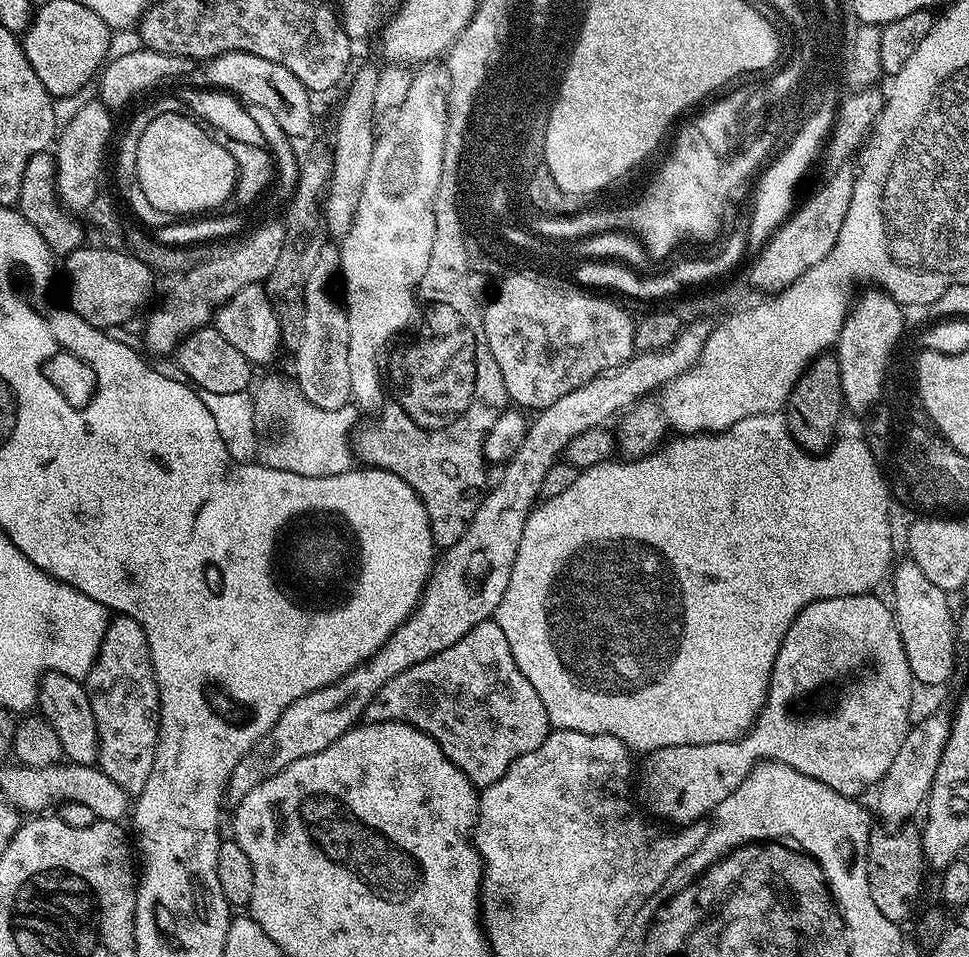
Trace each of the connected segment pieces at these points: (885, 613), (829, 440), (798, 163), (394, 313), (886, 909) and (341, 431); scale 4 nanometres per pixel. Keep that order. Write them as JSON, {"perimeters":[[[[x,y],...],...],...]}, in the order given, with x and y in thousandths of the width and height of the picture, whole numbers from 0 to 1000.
{"perimeters":[[[[897,621],[848,625],[836,629],[836,633],[824,641],[815,658],[811,658],[807,675],[797,693],[788,740],[776,762],[763,773],[672,783],[666,789],[669,791],[665,794],[665,804],[658,807],[658,828],[665,831],[666,841],[673,840],[672,852],[693,863],[725,858],[725,853],[734,854],[739,843],[766,821],[776,804],[791,794],[813,798],[857,821],[857,825],[865,825],[870,832],[888,834],[895,823],[903,824],[914,805],[918,805],[918,796],[923,796],[927,783],[931,781],[931,771],[937,766],[942,751],[943,720],[939,692],[935,688],[922,636],[906,624]]],[[[862,371],[843,372],[834,380],[834,385],[818,403],[811,423],[813,448],[826,468],[839,474],[849,474],[859,467],[864,459],[863,442],[867,439],[867,429],[872,429],[871,413],[867,402],[867,388]]],[[[846,107],[846,117],[841,117],[837,121],[838,130],[826,138],[826,146],[817,152],[816,158],[797,176],[794,184],[787,183],[786,187],[780,191],[778,197],[778,208],[774,213],[774,229],[770,235],[770,259],[772,255],[773,269],[783,268],[789,255],[797,250],[797,246],[809,235],[810,230],[817,225],[819,212],[817,208],[821,205],[821,195],[826,192],[826,187],[834,180],[834,175],[838,171],[838,166],[845,164],[848,159],[848,152],[858,135],[859,126],[863,123],[863,113],[854,107]]],[[[432,75],[426,78],[425,89],[423,94],[419,94],[417,106],[409,110],[404,118],[405,126],[388,143],[365,232],[349,255],[352,265],[353,317],[360,336],[358,379],[361,381],[362,417],[376,428],[387,427],[397,417],[392,367],[399,362],[404,351],[411,350],[424,334],[426,338],[430,302],[436,295],[436,286],[440,286],[440,278],[444,278],[444,261],[448,261],[448,219],[456,190],[458,149],[464,135],[464,104],[455,80],[453,84],[446,75]]],[[[929,863],[924,867],[912,867],[916,869],[901,868],[896,885],[896,912],[898,913],[898,934],[902,938],[902,944],[906,946],[906,951],[913,959],[918,959],[926,963],[933,963],[933,960],[946,952],[945,944],[949,940],[949,927],[954,924],[954,879],[950,870],[945,869],[941,863]]],[[[277,393],[269,400],[267,398],[260,413],[265,444],[282,449],[280,462],[271,461],[267,467],[267,484],[279,490],[295,491],[320,499],[345,498],[364,488],[361,452],[372,433],[366,421],[357,421],[346,429],[328,426],[316,418],[298,396],[296,398],[289,393]]]]}

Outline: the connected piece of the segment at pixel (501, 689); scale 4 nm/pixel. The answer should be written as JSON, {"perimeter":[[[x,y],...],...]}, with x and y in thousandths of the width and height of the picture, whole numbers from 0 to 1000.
{"perimeter":[[[511,647],[493,650],[469,675],[402,708],[378,738],[375,751],[381,757],[415,754],[444,767],[456,788],[495,825],[514,817],[539,788],[555,784],[568,764],[563,738],[535,700]]]}

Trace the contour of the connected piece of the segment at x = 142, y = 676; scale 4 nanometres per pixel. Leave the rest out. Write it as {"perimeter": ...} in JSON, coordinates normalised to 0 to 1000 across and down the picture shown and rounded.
{"perimeter":[[[121,643],[112,647],[111,657],[105,667],[105,675],[86,716],[93,729],[93,742],[97,742],[97,754],[101,759],[103,772],[101,801],[109,809],[109,813],[122,817],[122,821],[126,821],[126,825],[130,825],[133,833],[139,834],[151,821],[151,813],[155,813],[155,805],[159,805],[159,788],[165,770],[165,722],[161,716],[161,705],[151,662],[147,654],[138,650],[138,646]]]}

